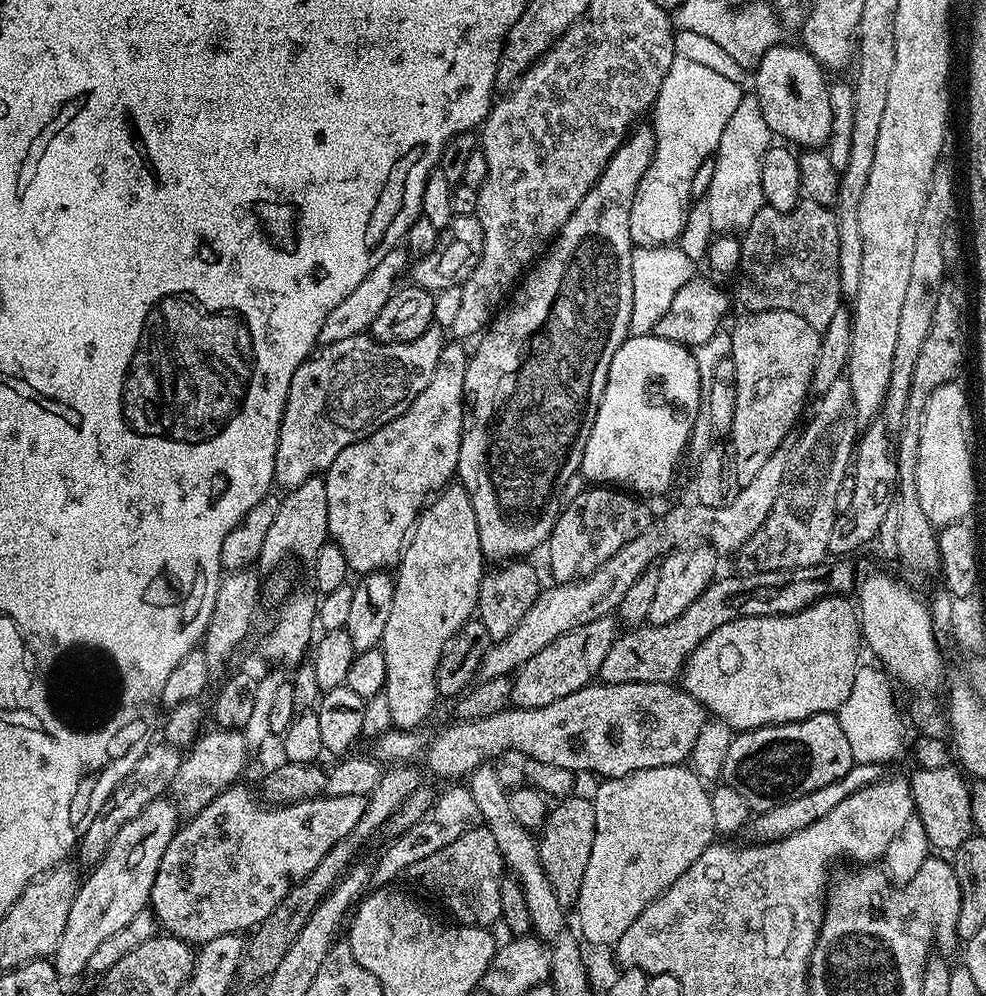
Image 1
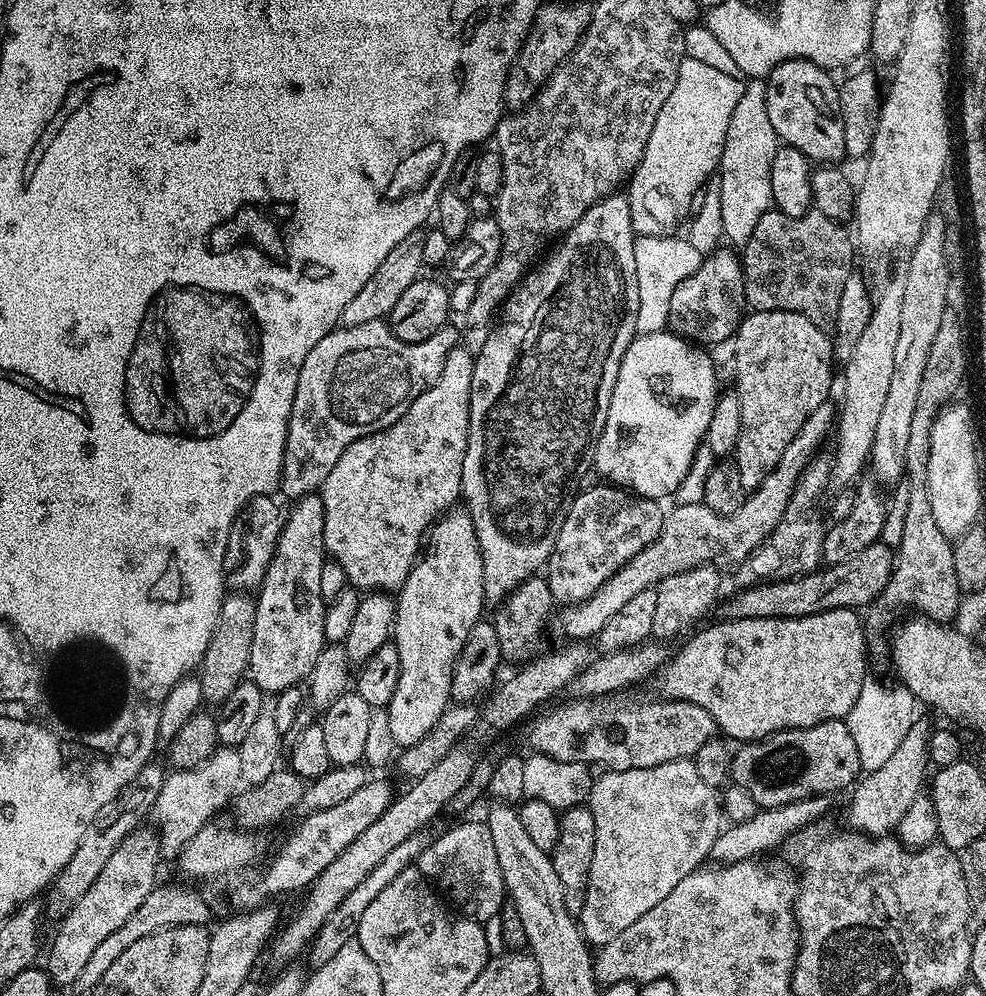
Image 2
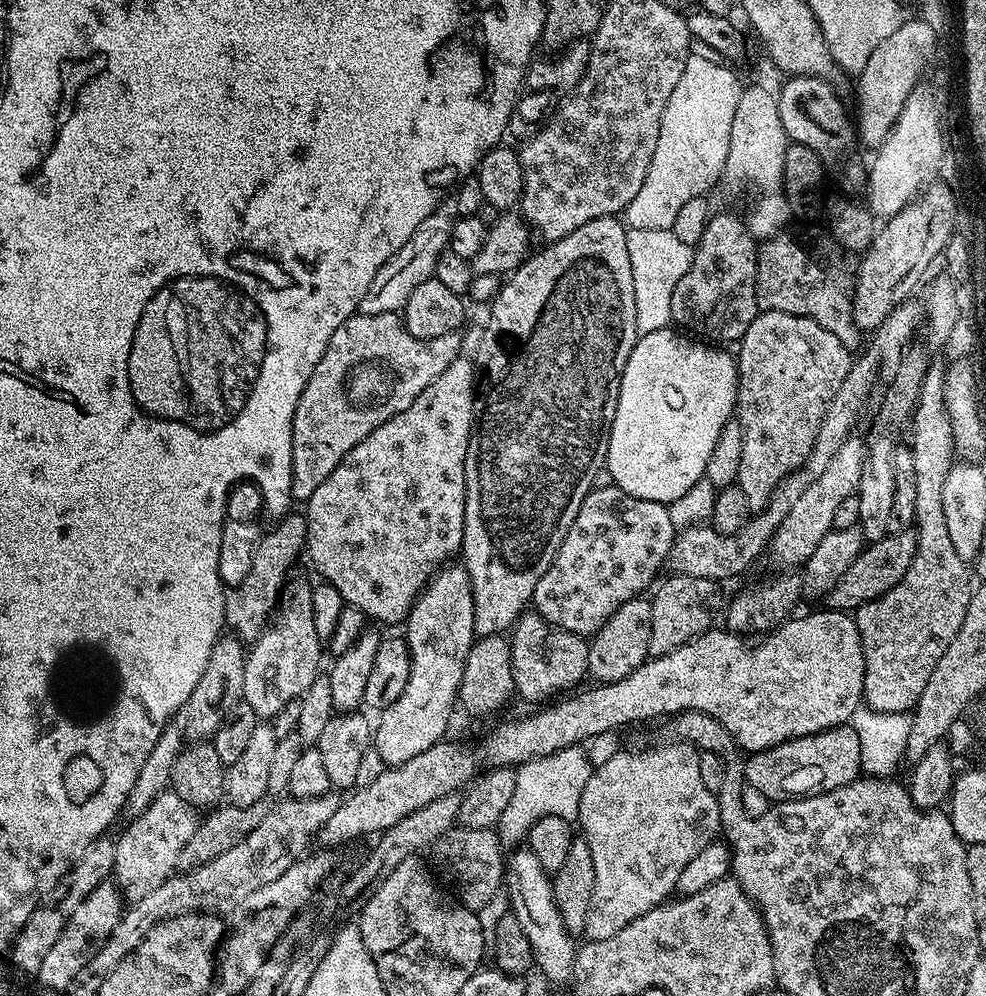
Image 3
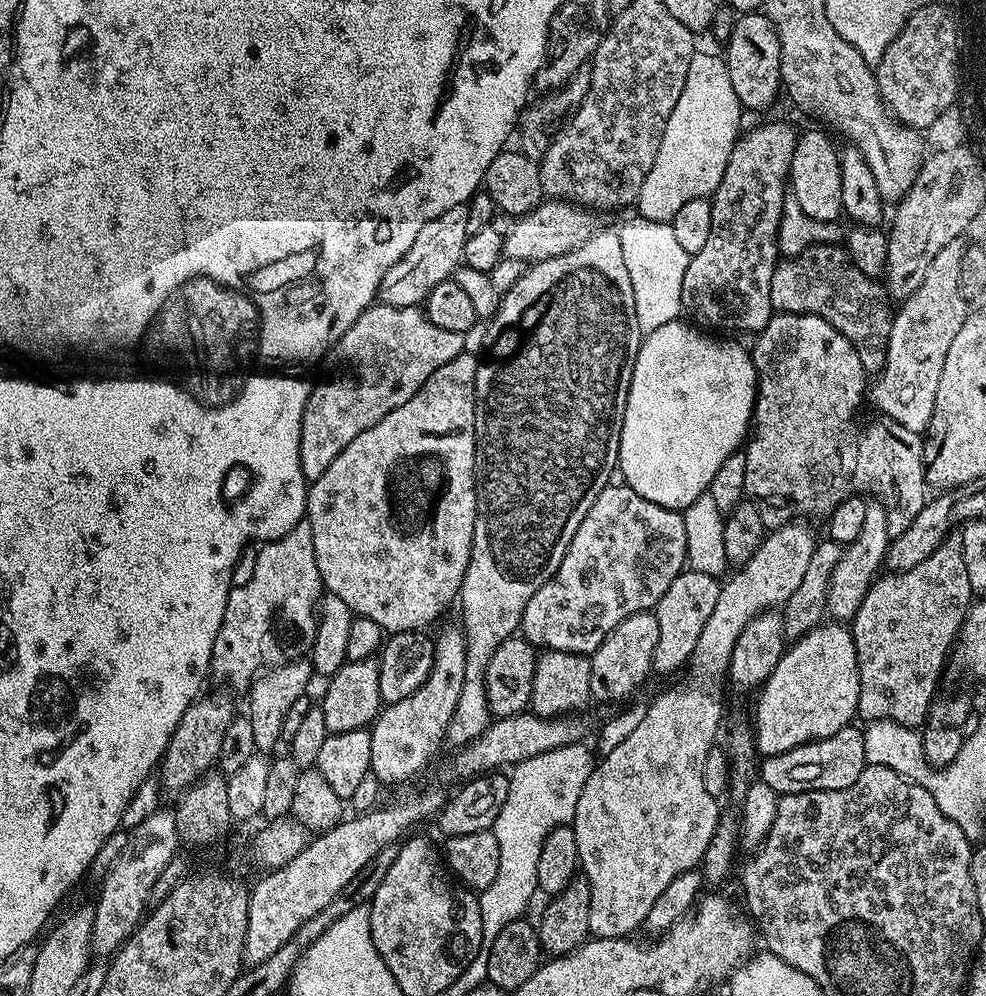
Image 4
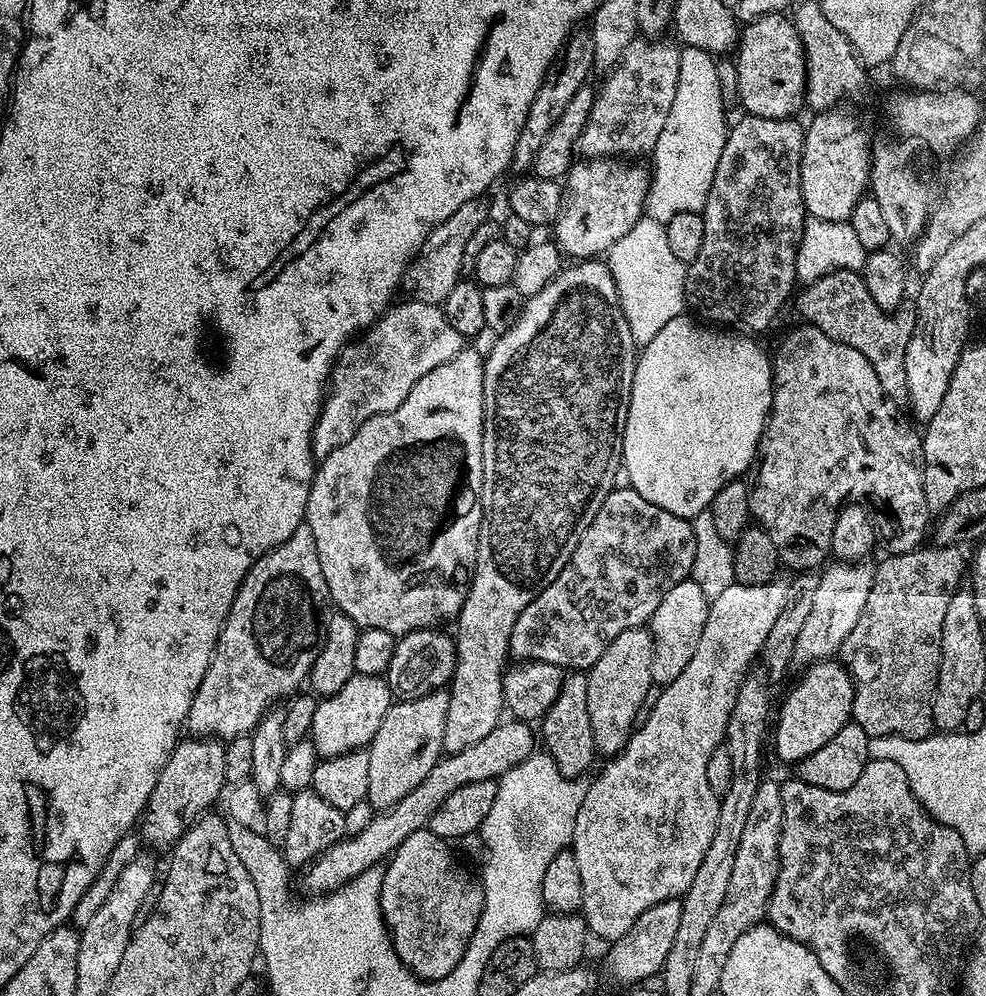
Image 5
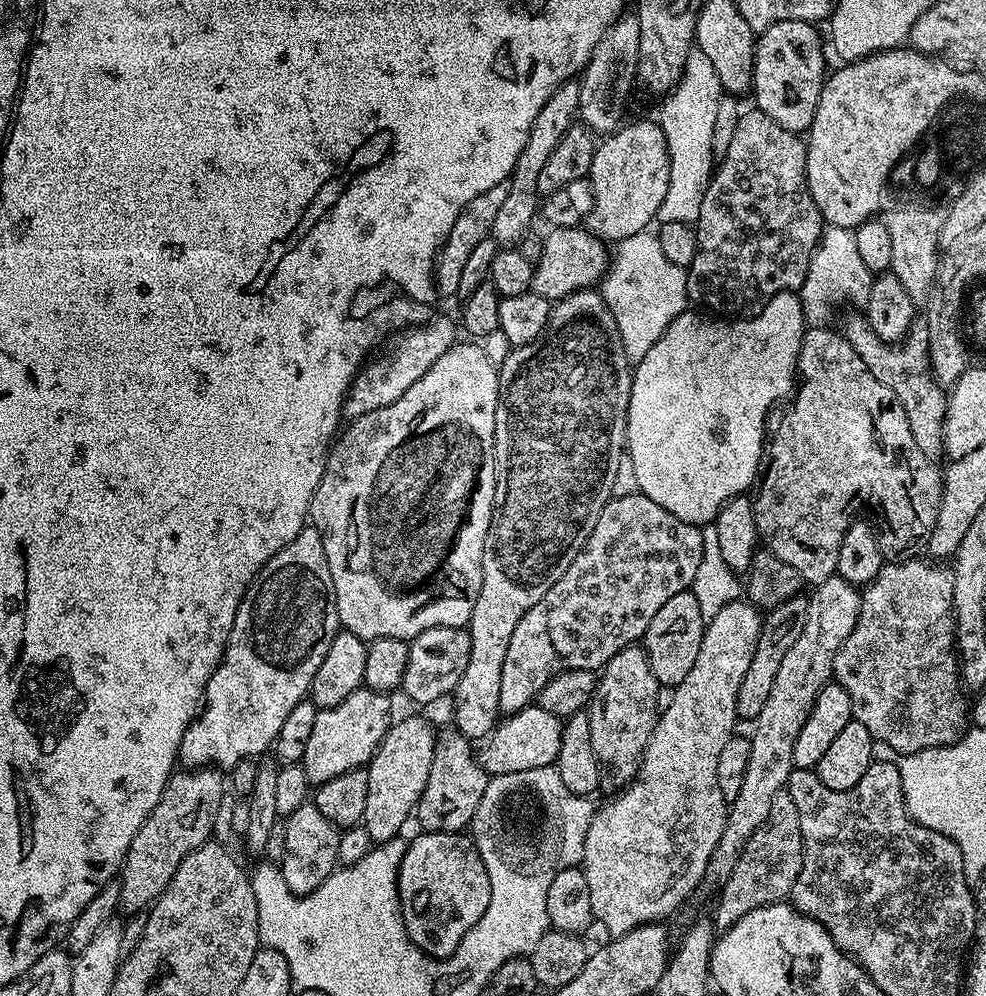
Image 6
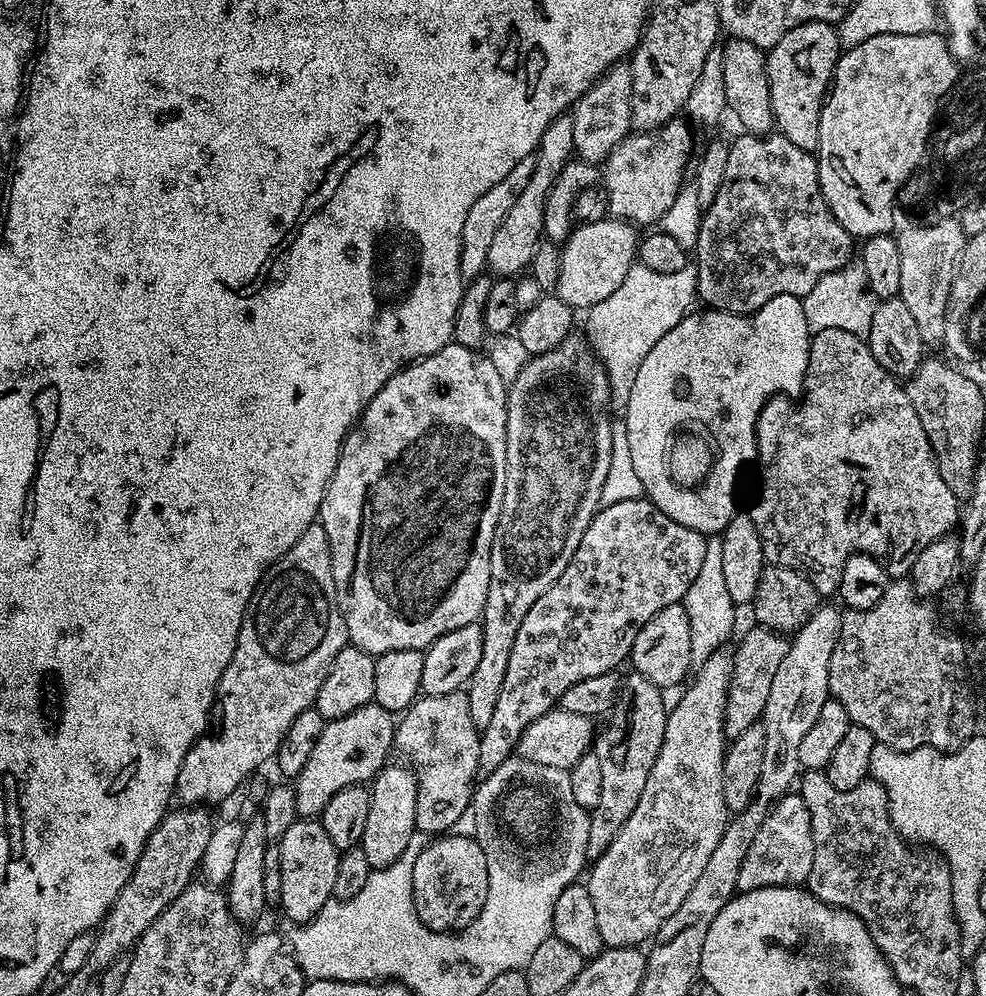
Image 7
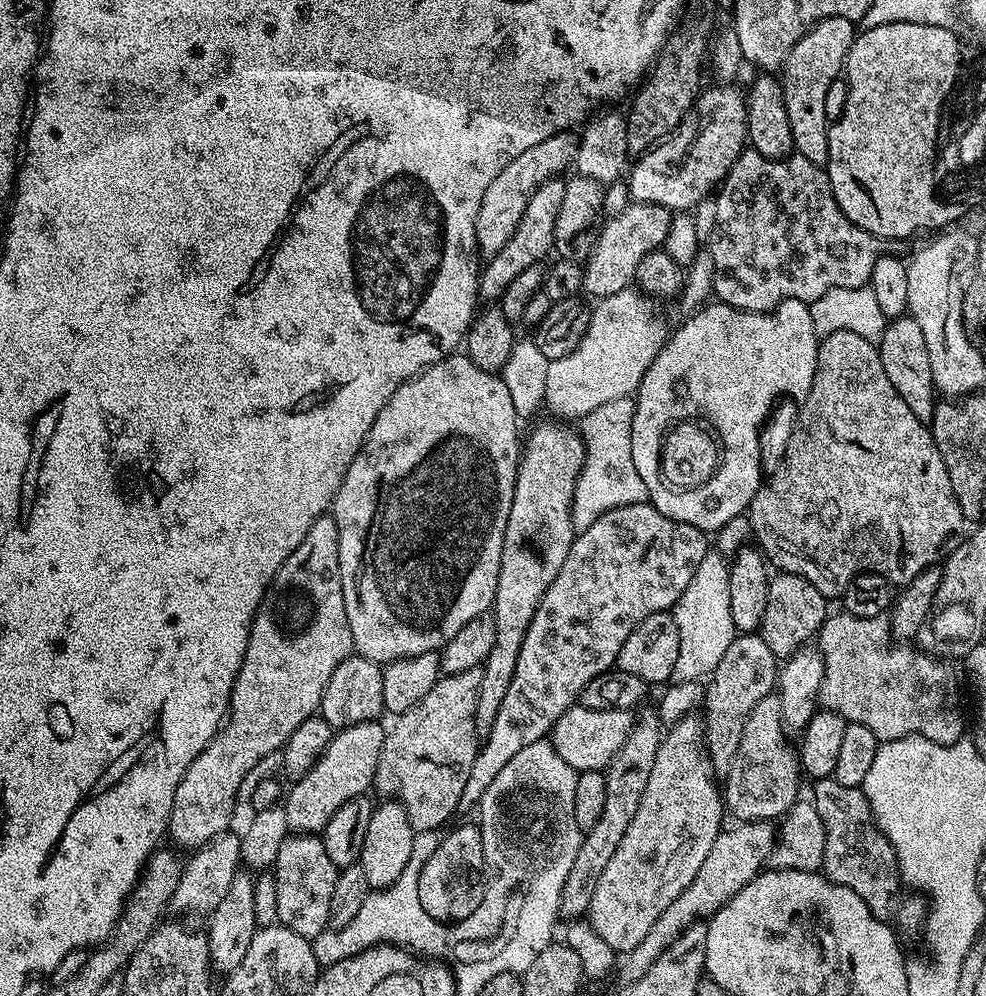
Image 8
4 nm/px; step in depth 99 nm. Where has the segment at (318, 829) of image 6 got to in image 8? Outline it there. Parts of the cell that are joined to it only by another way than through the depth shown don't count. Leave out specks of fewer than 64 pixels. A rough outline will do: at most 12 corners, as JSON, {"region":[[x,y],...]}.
{"region":[[316,834],[274,865],[278,921],[309,942],[329,931],[337,868]]}

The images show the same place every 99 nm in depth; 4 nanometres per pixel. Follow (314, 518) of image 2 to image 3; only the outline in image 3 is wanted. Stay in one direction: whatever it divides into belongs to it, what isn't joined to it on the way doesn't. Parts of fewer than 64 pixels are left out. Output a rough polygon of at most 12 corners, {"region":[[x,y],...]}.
{"region":[[289,579],[244,658],[261,721],[321,675],[312,584]]}

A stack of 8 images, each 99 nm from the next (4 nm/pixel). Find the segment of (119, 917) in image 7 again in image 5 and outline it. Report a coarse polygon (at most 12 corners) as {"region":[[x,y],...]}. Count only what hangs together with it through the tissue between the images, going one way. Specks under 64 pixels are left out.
{"region":[[184,738],[138,832],[171,849],[226,785],[224,744]]}

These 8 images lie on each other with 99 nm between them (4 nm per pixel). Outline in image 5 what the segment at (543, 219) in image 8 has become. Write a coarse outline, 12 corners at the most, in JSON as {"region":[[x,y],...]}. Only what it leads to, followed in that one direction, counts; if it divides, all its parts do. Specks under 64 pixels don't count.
{"region":[[573,31],[530,102],[513,173],[531,169],[550,126],[589,83],[594,42]]}

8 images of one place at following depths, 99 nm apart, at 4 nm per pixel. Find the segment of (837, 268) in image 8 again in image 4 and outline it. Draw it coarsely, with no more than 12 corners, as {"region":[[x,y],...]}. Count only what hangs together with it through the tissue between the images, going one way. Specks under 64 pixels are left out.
{"region":[[757,123],[682,278],[701,329],[759,334],[797,129]]}

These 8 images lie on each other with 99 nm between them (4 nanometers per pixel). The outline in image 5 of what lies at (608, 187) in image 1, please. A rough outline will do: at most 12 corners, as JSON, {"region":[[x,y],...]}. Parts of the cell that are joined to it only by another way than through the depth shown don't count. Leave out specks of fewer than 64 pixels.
{"region":[[561,267],[484,361],[447,754],[506,712],[518,614],[622,467],[638,345]]}

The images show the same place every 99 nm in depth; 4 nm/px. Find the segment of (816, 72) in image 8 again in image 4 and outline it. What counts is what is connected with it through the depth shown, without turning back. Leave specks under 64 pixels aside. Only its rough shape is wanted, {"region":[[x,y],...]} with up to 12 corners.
{"region":[[757,10],[735,21],[726,63],[741,109],[781,95],[780,43]]}

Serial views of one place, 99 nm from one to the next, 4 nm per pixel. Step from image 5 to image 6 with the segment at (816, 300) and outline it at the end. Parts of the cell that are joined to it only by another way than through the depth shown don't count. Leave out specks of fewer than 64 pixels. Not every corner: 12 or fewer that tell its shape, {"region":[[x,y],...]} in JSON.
{"region":[[863,314],[842,334],[902,402],[928,460],[944,455],[949,393],[932,371],[927,319],[895,346]]}

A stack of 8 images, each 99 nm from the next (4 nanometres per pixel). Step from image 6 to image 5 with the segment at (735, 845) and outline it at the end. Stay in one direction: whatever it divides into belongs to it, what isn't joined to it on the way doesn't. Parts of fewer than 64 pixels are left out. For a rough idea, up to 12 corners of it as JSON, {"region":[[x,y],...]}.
{"region":[[832,562],[792,662],[839,653],[870,598],[873,565]]}

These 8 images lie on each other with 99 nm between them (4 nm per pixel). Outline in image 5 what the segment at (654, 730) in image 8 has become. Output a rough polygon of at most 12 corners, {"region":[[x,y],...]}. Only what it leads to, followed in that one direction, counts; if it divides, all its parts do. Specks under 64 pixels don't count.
{"region":[[618,634],[587,669],[601,757],[627,746],[654,688],[654,638]]}

